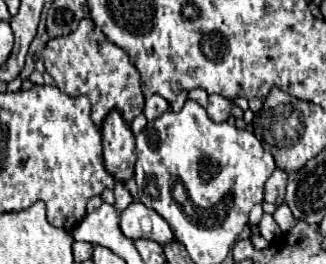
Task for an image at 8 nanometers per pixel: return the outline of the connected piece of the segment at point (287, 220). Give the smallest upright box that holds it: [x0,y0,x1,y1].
[274,203,296,233]

